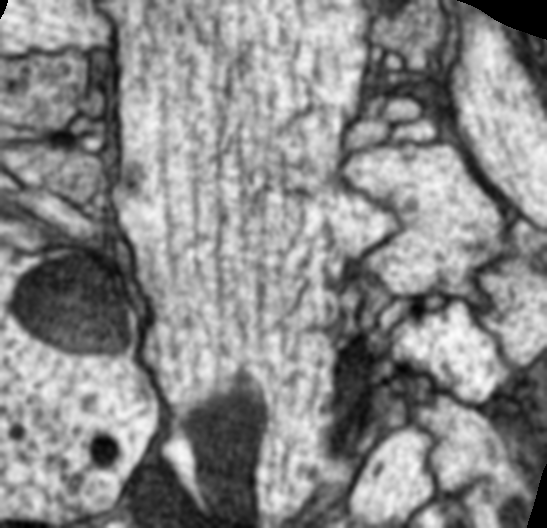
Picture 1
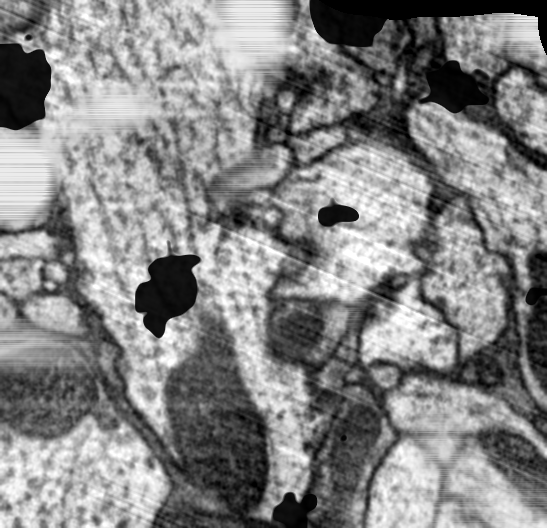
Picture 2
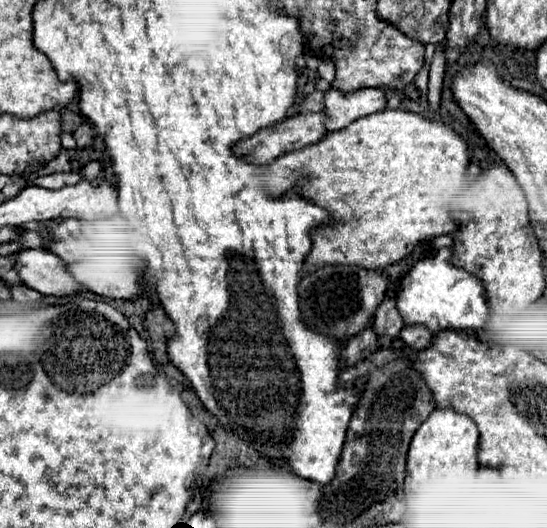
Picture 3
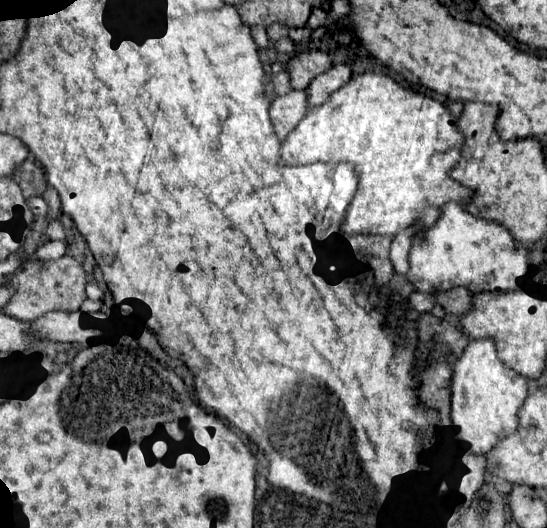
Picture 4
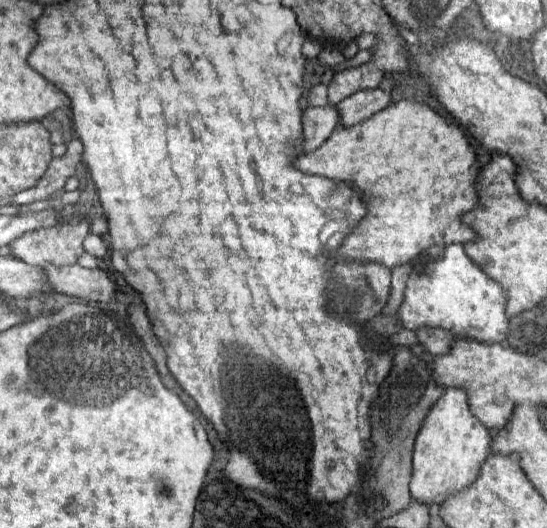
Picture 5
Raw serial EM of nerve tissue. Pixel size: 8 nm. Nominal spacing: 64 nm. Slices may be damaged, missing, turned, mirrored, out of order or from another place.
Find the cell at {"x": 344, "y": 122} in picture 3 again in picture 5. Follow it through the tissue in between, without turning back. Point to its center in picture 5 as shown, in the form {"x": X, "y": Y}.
{"x": 364, "y": 104}

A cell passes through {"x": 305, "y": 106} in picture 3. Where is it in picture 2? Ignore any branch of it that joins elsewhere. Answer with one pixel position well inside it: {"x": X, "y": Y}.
{"x": 278, "y": 134}

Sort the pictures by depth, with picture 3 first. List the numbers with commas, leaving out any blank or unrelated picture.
3, 2, 5, 4, 1

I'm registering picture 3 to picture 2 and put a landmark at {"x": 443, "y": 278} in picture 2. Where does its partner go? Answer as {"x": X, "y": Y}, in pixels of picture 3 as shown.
{"x": 484, "y": 241}

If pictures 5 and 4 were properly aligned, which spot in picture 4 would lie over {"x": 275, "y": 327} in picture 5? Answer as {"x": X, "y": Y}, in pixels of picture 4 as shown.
{"x": 290, "y": 325}

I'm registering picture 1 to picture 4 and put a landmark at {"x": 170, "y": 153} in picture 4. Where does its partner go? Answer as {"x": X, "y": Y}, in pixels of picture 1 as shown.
{"x": 238, "y": 117}

